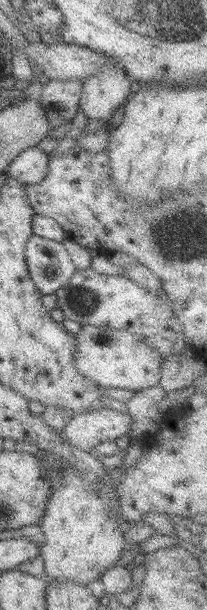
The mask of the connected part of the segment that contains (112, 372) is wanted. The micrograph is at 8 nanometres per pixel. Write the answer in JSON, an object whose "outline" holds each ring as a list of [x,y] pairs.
{"outline":[[[83,325],[75,334],[75,339],[74,368],[94,384],[109,389],[123,388],[133,391],[158,386],[159,366],[165,358],[131,332],[122,329],[112,330],[102,325]]]}

